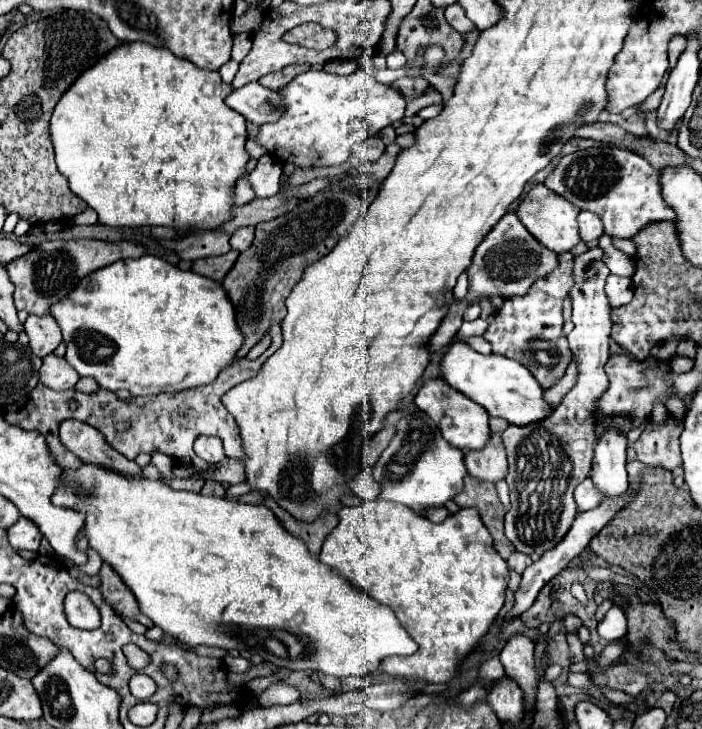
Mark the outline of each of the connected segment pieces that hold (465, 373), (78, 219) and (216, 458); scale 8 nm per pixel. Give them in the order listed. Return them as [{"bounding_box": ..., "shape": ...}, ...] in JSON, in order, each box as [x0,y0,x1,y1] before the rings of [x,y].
[{"bounding_box":[440,340,550,426],"shape":[[[456,340],[448,346],[446,354],[440,360],[440,376],[454,390],[466,394],[470,400],[478,402],[486,408],[490,416],[498,416],[508,420],[510,424],[524,426],[530,422],[540,422],[550,414],[548,404],[542,400],[542,386],[538,386],[536,378],[524,368],[520,362],[500,356],[500,354],[478,354],[466,342]]]},{"bounding_box":[72,207,98,225],"shape":[[[88,207],[85,211],[76,215],[72,220],[76,225],[93,225],[97,223],[98,216],[92,208]]]},{"bounding_box":[194,436,226,464],"shape":[[[198,436],[194,442],[194,452],[202,460],[206,460],[208,464],[216,464],[226,458],[224,448],[222,448],[222,440],[216,436]]]}]

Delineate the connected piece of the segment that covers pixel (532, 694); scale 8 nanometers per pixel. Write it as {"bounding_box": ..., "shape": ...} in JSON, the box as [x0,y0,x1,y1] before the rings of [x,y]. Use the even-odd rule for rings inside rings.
{"bounding_box":[500,632,536,710],"shape":[[[516,632],[508,638],[500,652],[500,662],[508,676],[512,676],[524,690],[524,700],[530,710],[534,710],[536,700],[536,670],[534,670],[534,644],[532,640]]]}

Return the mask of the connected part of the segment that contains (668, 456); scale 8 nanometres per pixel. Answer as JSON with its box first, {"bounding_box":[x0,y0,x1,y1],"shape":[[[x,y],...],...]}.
{"bounding_box":[628,418,682,470],"shape":[[[670,418],[666,424],[648,424],[640,438],[628,448],[628,462],[640,460],[648,466],[674,470],[682,464],[680,458],[680,432],[682,426]]]}

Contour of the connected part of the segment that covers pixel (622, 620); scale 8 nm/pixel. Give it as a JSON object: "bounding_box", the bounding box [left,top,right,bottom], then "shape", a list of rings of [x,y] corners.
{"bounding_box":[598,606,628,642],"shape":[[[612,606],[604,618],[598,622],[598,634],[608,640],[608,642],[616,642],[616,640],[624,640],[628,634],[628,618],[624,614],[624,610],[620,606]]]}

